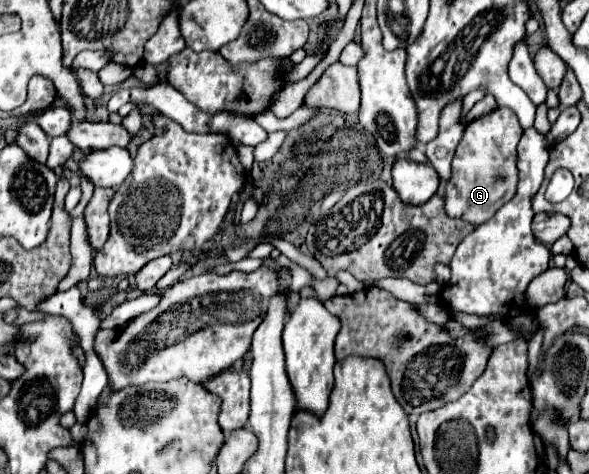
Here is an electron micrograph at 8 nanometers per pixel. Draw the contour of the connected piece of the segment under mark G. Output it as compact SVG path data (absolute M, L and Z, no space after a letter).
M498 107L466 125L452 161L452 179L446 187L446 213L450 217L462 217L472 225L480 225L516 195L516 145L520 141L520 133L522 127L516 113L506 107Z

